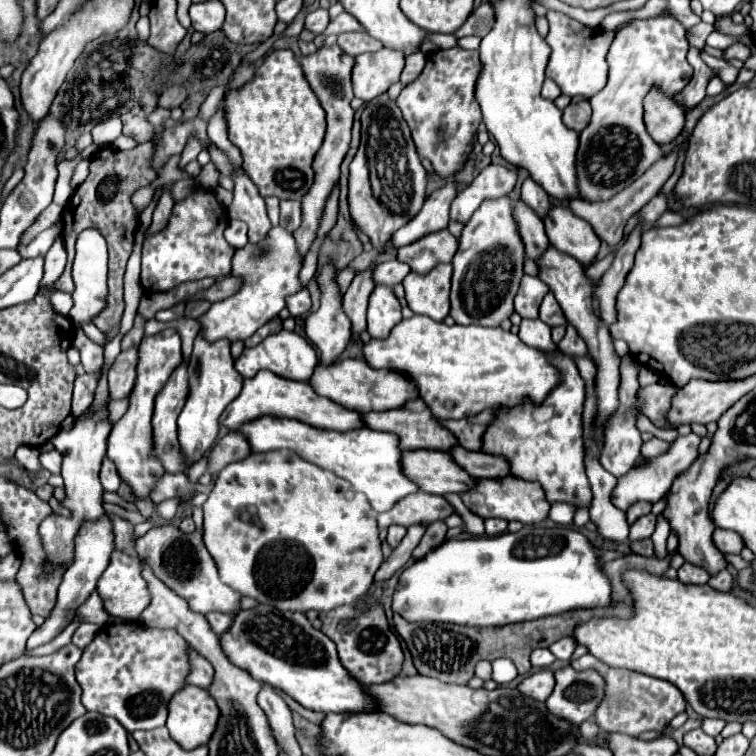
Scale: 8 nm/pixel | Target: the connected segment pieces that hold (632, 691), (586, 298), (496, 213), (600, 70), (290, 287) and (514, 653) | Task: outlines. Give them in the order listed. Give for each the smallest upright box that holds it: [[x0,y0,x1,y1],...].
[[570,654,686,736],[536,246,620,440],[450,196,524,326],[546,10,614,98],[198,226,302,344],[394,612,586,684]]

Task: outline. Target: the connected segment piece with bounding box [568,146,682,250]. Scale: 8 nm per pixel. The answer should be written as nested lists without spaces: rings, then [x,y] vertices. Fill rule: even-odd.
[[[674,146],[664,158],[660,158],[658,162],[654,162],[638,180],[634,180],[634,184],[630,184],[628,188],[624,188],[624,192],[618,192],[618,196],[614,196],[612,200],[608,200],[608,202],[586,202],[584,198],[572,198],[568,206],[574,208],[576,216],[582,216],[586,222],[590,222],[592,228],[594,228],[594,232],[602,240],[606,240],[612,250],[616,250],[618,244],[622,242],[622,230],[624,230],[628,218],[634,216],[650,198],[654,198],[660,192],[660,188],[664,186],[664,182],[672,176],[680,150],[682,150],[682,146]]]

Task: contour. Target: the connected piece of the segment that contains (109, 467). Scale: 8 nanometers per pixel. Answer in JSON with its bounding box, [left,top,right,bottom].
[100,458,120,492]

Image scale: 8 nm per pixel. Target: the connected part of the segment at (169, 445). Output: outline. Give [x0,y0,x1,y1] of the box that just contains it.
[152,364,188,472]

